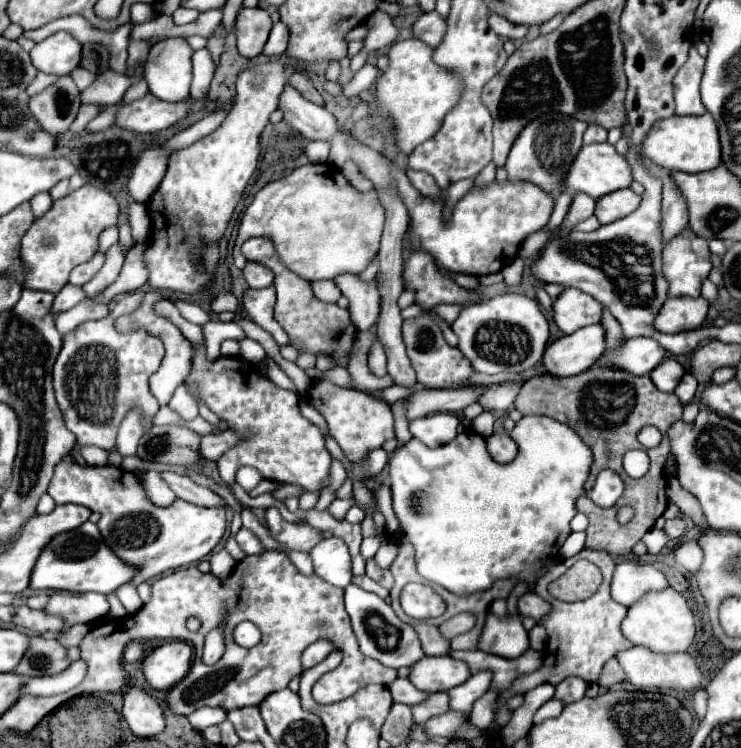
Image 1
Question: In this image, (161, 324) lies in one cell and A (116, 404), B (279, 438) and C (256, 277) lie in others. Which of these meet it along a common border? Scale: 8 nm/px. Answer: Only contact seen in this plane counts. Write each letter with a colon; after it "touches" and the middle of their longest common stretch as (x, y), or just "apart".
A: touches (150, 332)
B: touches (191, 362)
C: apart

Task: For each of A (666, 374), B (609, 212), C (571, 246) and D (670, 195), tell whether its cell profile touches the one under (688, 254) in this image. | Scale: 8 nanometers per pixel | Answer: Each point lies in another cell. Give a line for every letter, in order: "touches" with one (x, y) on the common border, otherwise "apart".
A: apart
B: apart
C: touches (662, 272)
D: touches (676, 237)

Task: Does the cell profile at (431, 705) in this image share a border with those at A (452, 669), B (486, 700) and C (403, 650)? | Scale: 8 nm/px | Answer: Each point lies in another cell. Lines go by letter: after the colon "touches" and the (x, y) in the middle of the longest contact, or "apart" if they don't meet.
A: touches (437, 691)
B: apart
C: apart

